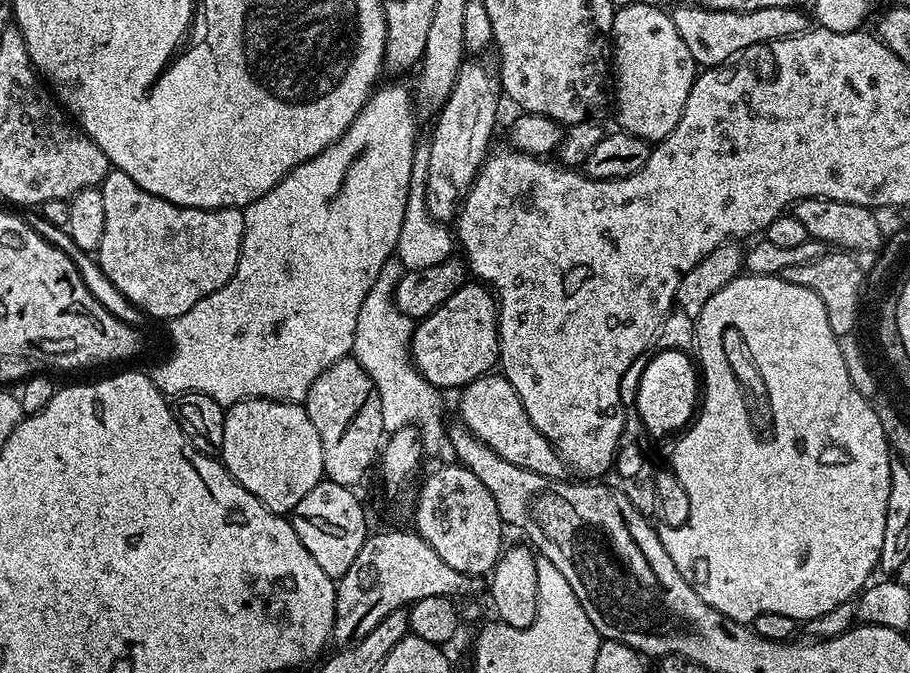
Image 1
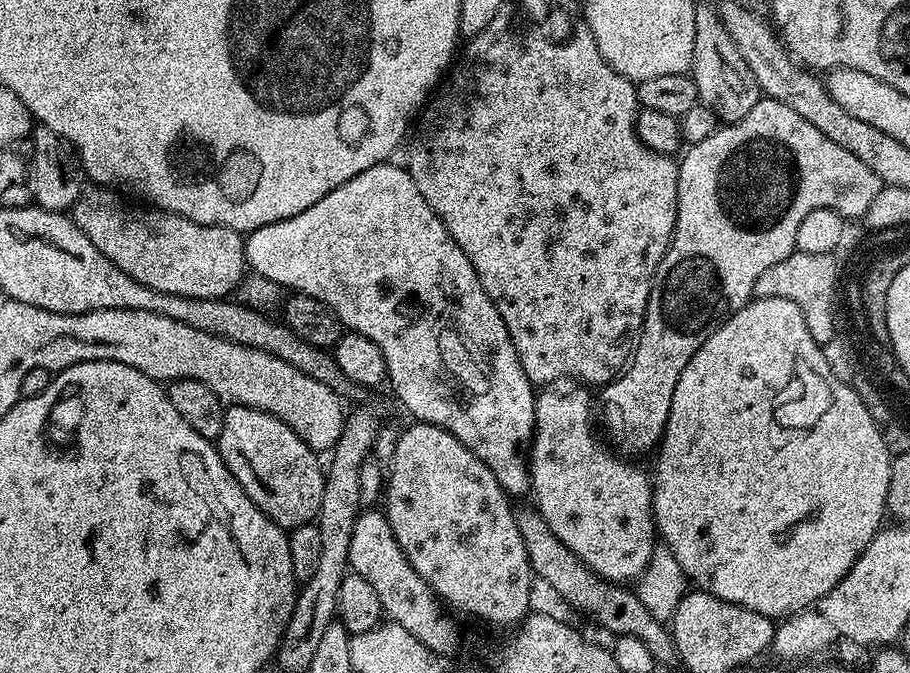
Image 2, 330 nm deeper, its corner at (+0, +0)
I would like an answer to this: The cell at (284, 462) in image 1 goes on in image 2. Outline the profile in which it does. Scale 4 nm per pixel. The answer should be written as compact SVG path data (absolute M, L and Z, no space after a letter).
M233 404L224 409L218 447L238 486L279 528L291 530L315 521L322 506L325 469L321 457L286 422L257 408Z

